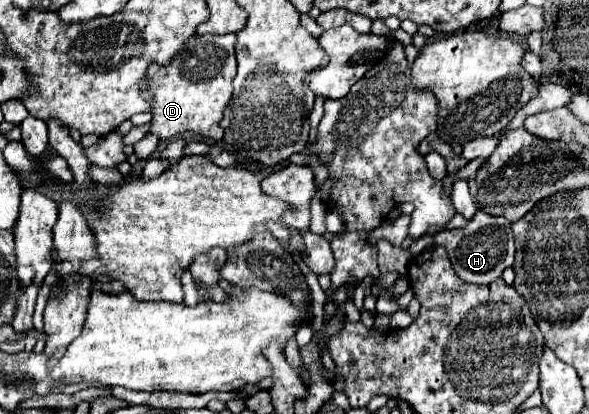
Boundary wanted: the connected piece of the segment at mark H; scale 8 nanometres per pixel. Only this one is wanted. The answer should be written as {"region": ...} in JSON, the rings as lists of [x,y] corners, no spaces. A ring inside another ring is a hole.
{"region":[[[476,211],[476,215],[460,229],[444,229],[434,235],[434,243],[446,247],[448,257],[454,265],[454,271],[466,283],[488,285],[496,281],[504,269],[514,265],[514,235],[510,229],[510,221],[504,217],[492,217],[484,211]]]}

